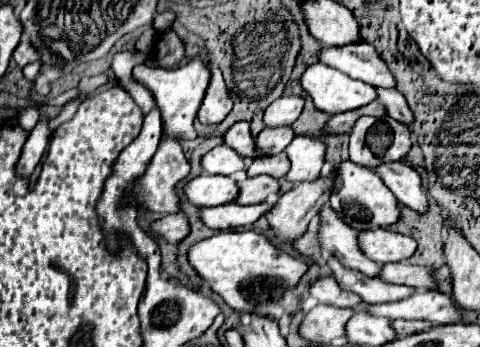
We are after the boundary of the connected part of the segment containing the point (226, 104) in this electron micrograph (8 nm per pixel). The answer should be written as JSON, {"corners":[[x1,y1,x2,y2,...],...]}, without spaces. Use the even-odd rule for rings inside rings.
{"corners":[[210,66,212,70,212,80,210,80,210,86,208,86,208,92,206,92,206,98,200,106,200,112,198,112,198,120,202,124,220,124,232,110,232,98,226,90,226,84,224,84,224,78,222,78,222,72,214,66]]}

